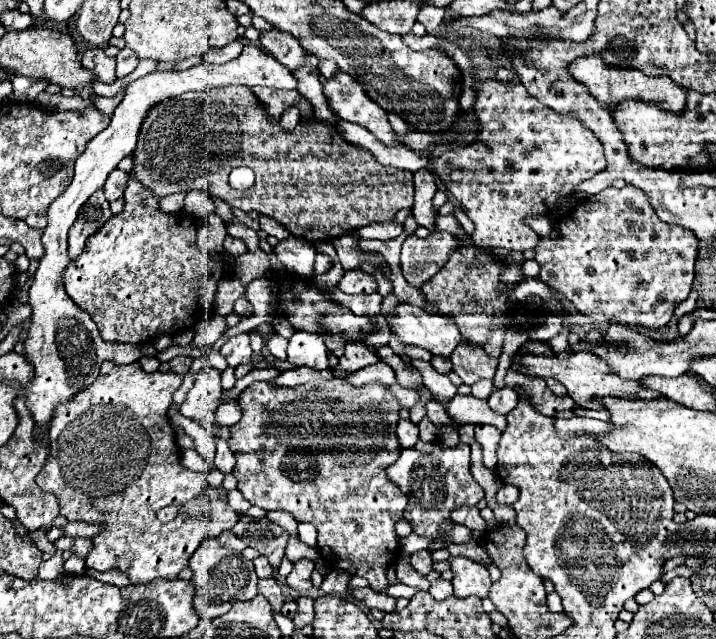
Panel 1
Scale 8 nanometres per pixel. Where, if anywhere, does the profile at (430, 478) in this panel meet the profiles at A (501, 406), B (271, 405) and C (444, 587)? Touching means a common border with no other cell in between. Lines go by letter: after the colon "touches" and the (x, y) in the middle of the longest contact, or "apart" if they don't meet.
A: apart
B: touches (396, 484)
C: apart

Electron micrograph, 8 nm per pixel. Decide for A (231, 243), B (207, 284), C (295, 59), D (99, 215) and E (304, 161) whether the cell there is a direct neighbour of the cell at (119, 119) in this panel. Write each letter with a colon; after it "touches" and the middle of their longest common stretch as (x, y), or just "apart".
A: apart
B: touches (89, 314)
C: touches (274, 57)
D: touches (73, 224)
E: touches (180, 95)

